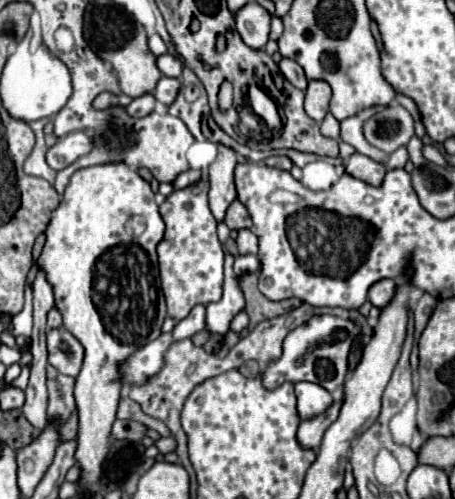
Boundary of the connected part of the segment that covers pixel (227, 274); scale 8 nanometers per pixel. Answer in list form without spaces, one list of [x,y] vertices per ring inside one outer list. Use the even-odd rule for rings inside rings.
[[[226,255],[224,263],[224,285],[222,285],[222,299],[216,303],[206,305],[206,329],[216,335],[226,335],[230,321],[244,309],[244,293],[238,285],[238,277],[232,271],[234,257]]]

